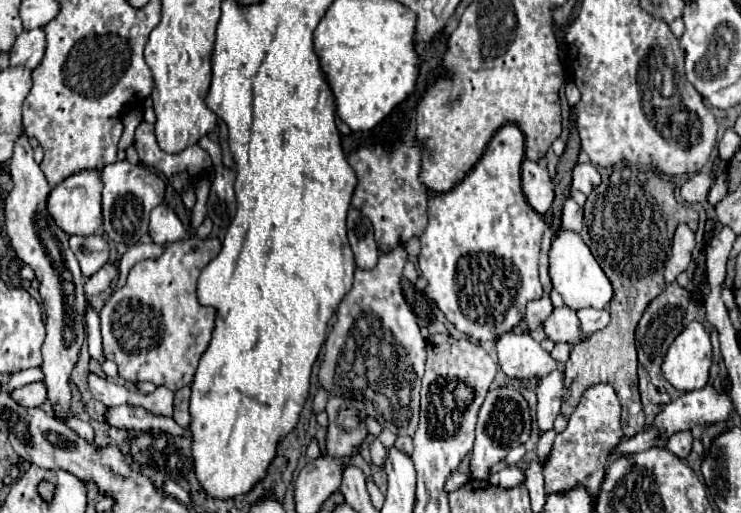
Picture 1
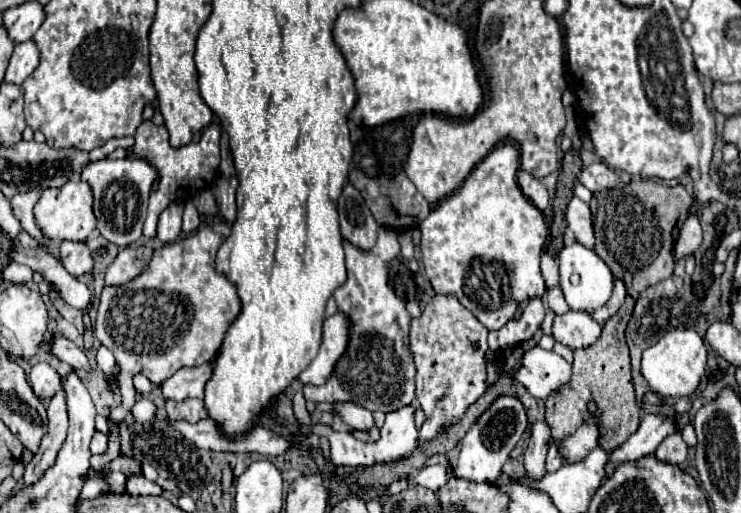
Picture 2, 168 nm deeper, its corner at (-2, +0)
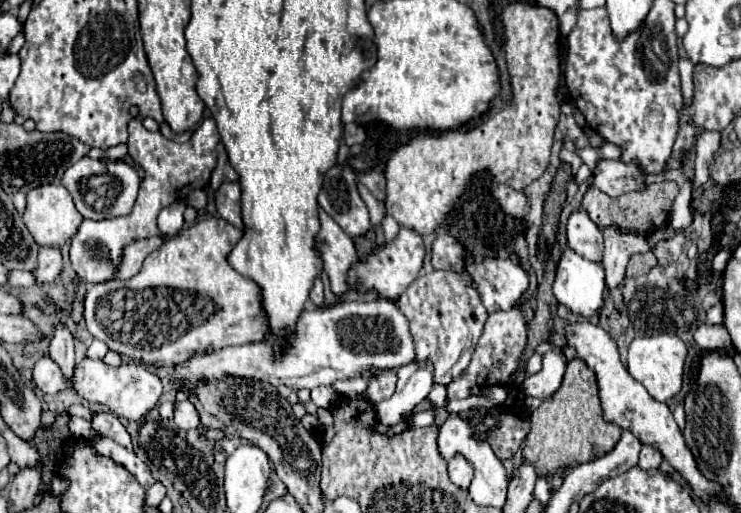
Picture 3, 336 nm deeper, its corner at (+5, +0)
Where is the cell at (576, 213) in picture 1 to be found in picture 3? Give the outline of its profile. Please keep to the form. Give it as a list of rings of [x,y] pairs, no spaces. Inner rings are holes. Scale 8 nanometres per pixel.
[[[576,211],[568,219],[568,247],[588,261],[602,261],[604,241],[598,225],[586,215],[586,211]]]

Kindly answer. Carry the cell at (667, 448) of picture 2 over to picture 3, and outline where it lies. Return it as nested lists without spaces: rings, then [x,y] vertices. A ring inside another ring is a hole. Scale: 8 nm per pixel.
[[[644,445],[642,451],[640,451],[638,467],[642,467],[644,471],[650,471],[650,469],[658,469],[660,463],[662,463],[662,455],[660,455],[660,451],[656,451],[654,447]]]

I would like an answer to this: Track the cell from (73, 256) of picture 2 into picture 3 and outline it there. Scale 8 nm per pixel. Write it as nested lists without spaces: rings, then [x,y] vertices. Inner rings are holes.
[[[40,247],[38,251],[38,267],[32,271],[36,283],[50,283],[60,277],[62,269],[62,255],[56,247]]]

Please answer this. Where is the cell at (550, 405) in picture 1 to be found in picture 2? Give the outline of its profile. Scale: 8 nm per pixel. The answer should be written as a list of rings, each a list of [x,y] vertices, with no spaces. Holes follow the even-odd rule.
[[[541,419],[533,425],[529,445],[525,449],[525,469],[531,479],[541,479],[545,475],[545,455],[547,455],[549,441],[551,441],[549,423]]]

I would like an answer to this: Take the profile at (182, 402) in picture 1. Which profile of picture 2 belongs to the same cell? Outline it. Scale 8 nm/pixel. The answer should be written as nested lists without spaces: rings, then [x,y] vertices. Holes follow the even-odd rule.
[[[185,399],[185,401],[167,401],[169,419],[183,419],[189,423],[197,423],[207,417],[203,399]]]

